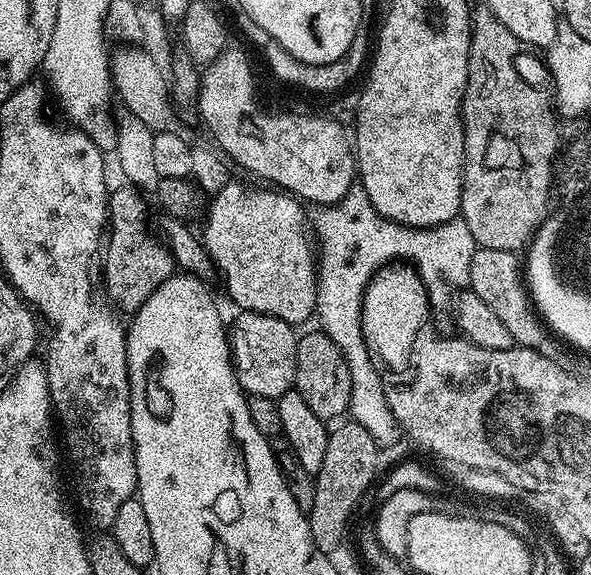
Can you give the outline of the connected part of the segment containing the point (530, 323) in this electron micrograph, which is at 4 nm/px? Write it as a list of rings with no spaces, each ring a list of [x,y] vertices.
[[[500,248],[475,249],[472,256],[472,268],[470,269],[469,289],[474,290],[476,296],[480,296],[480,300],[484,300],[484,304],[488,304],[488,308],[492,308],[492,312],[496,312],[496,317],[504,323],[504,328],[508,328],[508,332],[512,332],[514,341],[519,347],[531,349],[559,364],[569,363],[570,353],[572,353],[571,347],[564,344],[562,338],[551,333],[546,322],[539,317],[524,277],[523,259],[521,257],[518,259],[518,257],[519,255],[513,250],[501,250]]]

